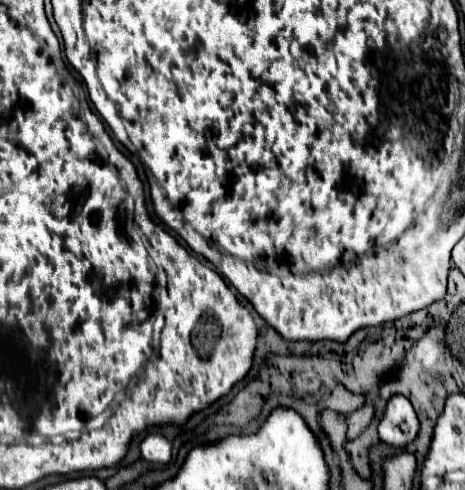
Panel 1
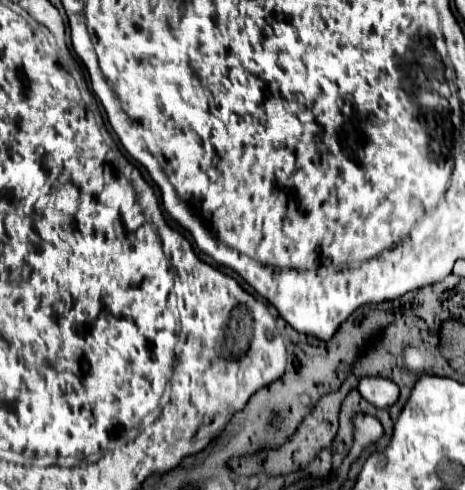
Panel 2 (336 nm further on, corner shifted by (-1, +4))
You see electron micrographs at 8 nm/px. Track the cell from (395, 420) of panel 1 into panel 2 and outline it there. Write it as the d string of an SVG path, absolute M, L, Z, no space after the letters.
M362 378L358 390L364 400L368 400L376 408L388 408L398 402L400 388L392 380L386 378Z

